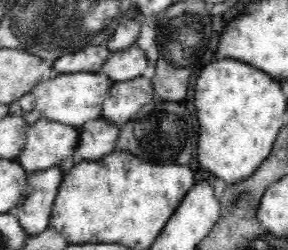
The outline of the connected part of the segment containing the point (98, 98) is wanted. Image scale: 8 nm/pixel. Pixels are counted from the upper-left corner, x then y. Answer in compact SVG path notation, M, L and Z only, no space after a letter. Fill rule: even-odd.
M101 71L61 72L54 73L49 80L35 86L32 92L35 95L36 108L42 113L42 118L78 128L85 122L102 116L104 98L108 97L113 83L114 81Z

